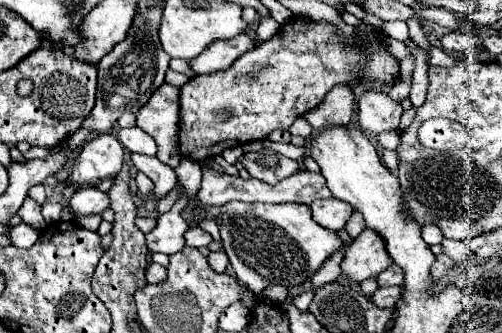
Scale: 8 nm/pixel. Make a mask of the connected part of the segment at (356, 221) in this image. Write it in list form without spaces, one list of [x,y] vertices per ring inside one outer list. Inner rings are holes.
[[[354,212],[354,214],[350,216],[350,220],[348,220],[348,224],[344,226],[344,230],[350,234],[352,240],[354,240],[360,232],[364,232],[364,228],[366,228],[366,224],[364,224],[364,218],[362,218],[360,212]]]

